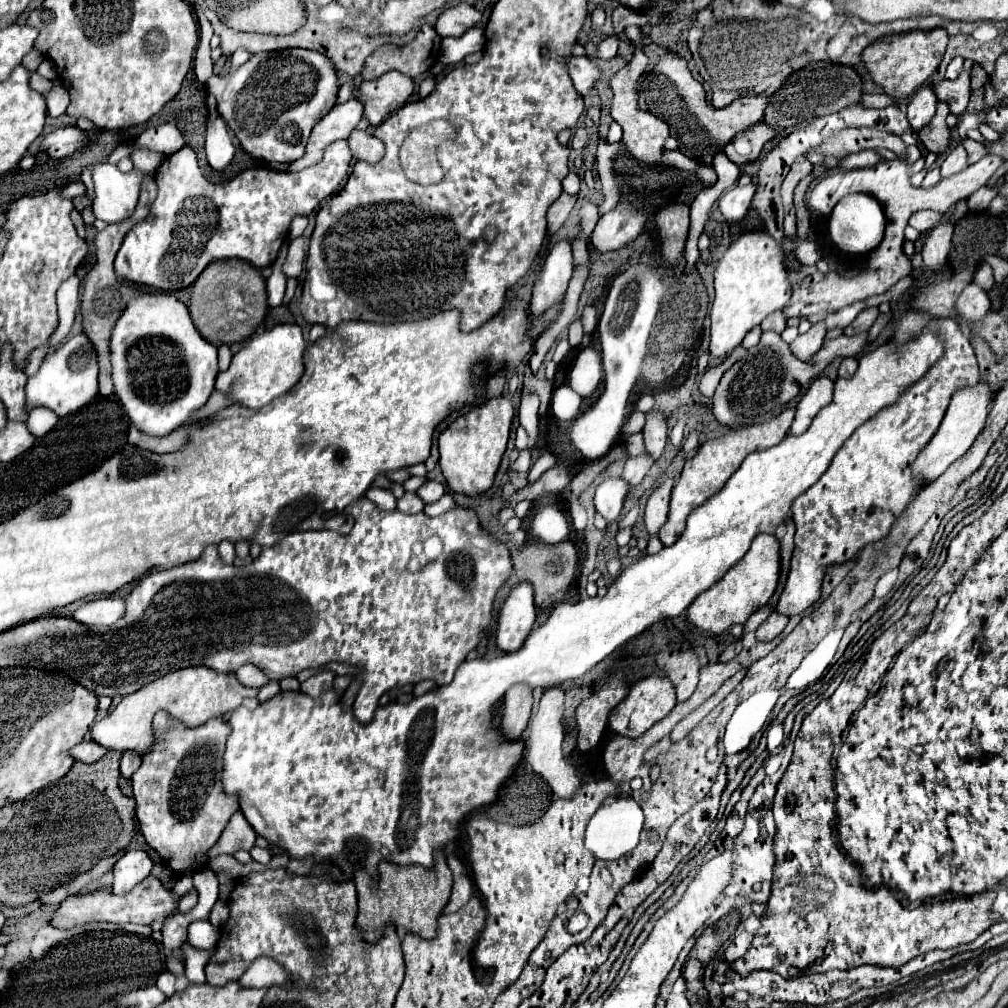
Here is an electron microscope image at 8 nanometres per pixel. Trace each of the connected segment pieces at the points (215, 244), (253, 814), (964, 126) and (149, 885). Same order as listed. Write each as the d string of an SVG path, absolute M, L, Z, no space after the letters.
M334 141L326 147L324 159L308 167L300 173L280 173L272 169L246 169L240 175L234 177L234 181L228 181L226 185L214 185L210 183L198 165L196 153L190 147L184 147L176 151L174 155L166 157L164 163L156 171L156 183L158 183L158 197L150 207L148 217L134 225L132 231L124 237L124 243L116 255L114 269L116 273L132 283L156 287L162 291L178 291L188 285L192 285L198 275L218 259L244 259L250 261L254 267L270 267L280 251L282 235L286 235L288 225L292 217L296 215L310 215L320 207L320 203L330 197L342 179L348 173L352 161L352 153L348 147L348 141Z
M938 325L924 327L920 335L912 337L904 345L898 345L892 337L876 351L866 353L860 359L860 367L854 377L836 381L832 403L820 409L806 433L798 437L786 435L782 443L750 453L742 461L740 469L728 479L724 489L690 513L686 531L672 547L664 547L660 553L646 555L626 567L612 587L608 587L604 597L574 603L576 621L568 619L568 607L572 605L558 603L548 621L530 633L520 651L494 659L464 661L452 683L434 687L408 703L388 703L378 707L370 723L360 723L352 709L344 709L342 699L334 689L324 689L318 699L312 699L302 691L282 691L270 701L260 703L254 711L238 707L228 721L232 735L226 743L222 777L226 793L240 795L240 811L246 815L254 831L270 845L284 849L292 859L312 857L316 863L332 861L348 875L354 875L358 869L366 869L372 875L372 887L376 887L378 863L382 861L384 851L386 859L396 865L422 865L432 869L434 851L456 841L458 825L470 811L496 801L502 783L512 775L522 759L524 743L520 739L518 743L502 743L502 733L492 725L494 705L504 697L504 693L516 683L526 683L532 689L548 689L564 681L574 681L650 625L682 615L700 593L710 589L710 585L714 585L746 555L758 533L776 531L776 527L790 515L794 499L824 475L842 443L878 411L894 405L898 397L922 379L942 355L944 339L940 337Z
M966 113L966 115L962 115L960 121L958 121L960 139L966 139L968 129L978 129L982 123L984 123L984 117L982 117L982 115L976 115L976 113Z
M148 875L142 883L138 883L132 891L126 891L124 895L114 895L112 891L98 889L86 895L72 895L68 897L52 915L52 925L60 929L70 929L76 925L86 925L92 921L108 921L108 923L140 923L140 925L152 925L156 919L172 915L178 911L176 895L168 891L158 877Z

